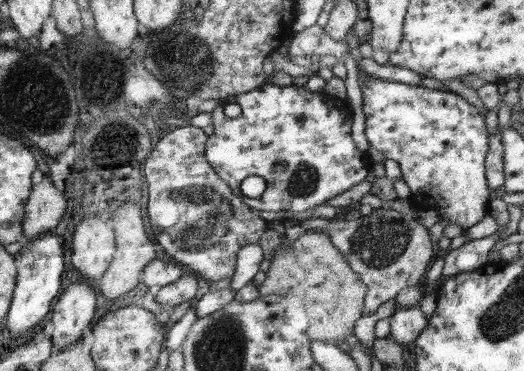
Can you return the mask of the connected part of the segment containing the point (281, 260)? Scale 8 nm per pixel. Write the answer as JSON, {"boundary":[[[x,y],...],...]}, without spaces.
{"boundary":[[[315,229],[306,230],[303,235],[294,241],[290,249],[287,249],[282,243],[279,251],[276,251],[270,261],[271,265],[265,272],[267,277],[262,283],[259,283],[260,295],[293,295],[304,301],[309,316],[308,335],[313,341],[337,344],[337,342],[342,342],[348,334],[352,334],[356,320],[362,318],[362,310],[365,310],[364,296],[367,296],[369,286],[366,283],[362,284],[361,276],[353,271],[353,267],[349,264],[345,253],[333,244],[326,233],[320,233]]]}

